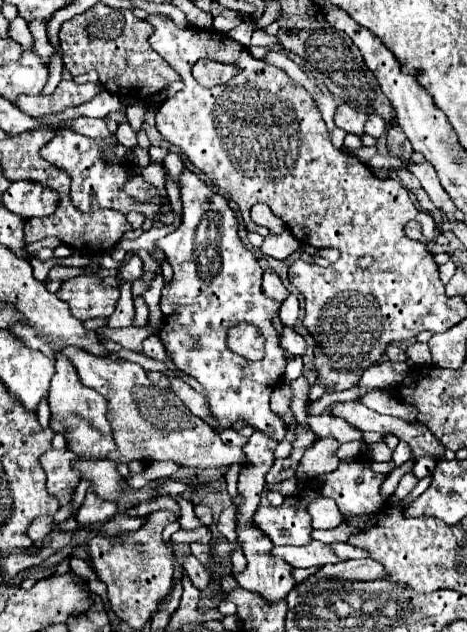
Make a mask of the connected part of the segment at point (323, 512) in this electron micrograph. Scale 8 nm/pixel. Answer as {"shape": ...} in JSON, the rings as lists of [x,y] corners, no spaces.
{"shape":[[[302,489],[300,496],[310,503],[308,513],[312,515],[312,527],[314,529],[334,529],[344,521],[342,513],[338,511],[336,503],[332,503],[332,499],[313,495],[308,489]]]}

